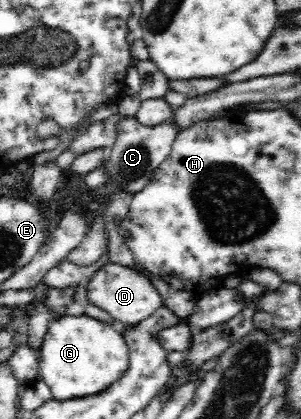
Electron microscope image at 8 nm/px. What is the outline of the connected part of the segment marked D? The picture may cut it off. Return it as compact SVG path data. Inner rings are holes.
M115 263L102 264L86 285L90 304L100 306L118 324L138 324L141 320L146 320L148 316L152 316L160 306L163 306L163 300L150 280L142 273Z

